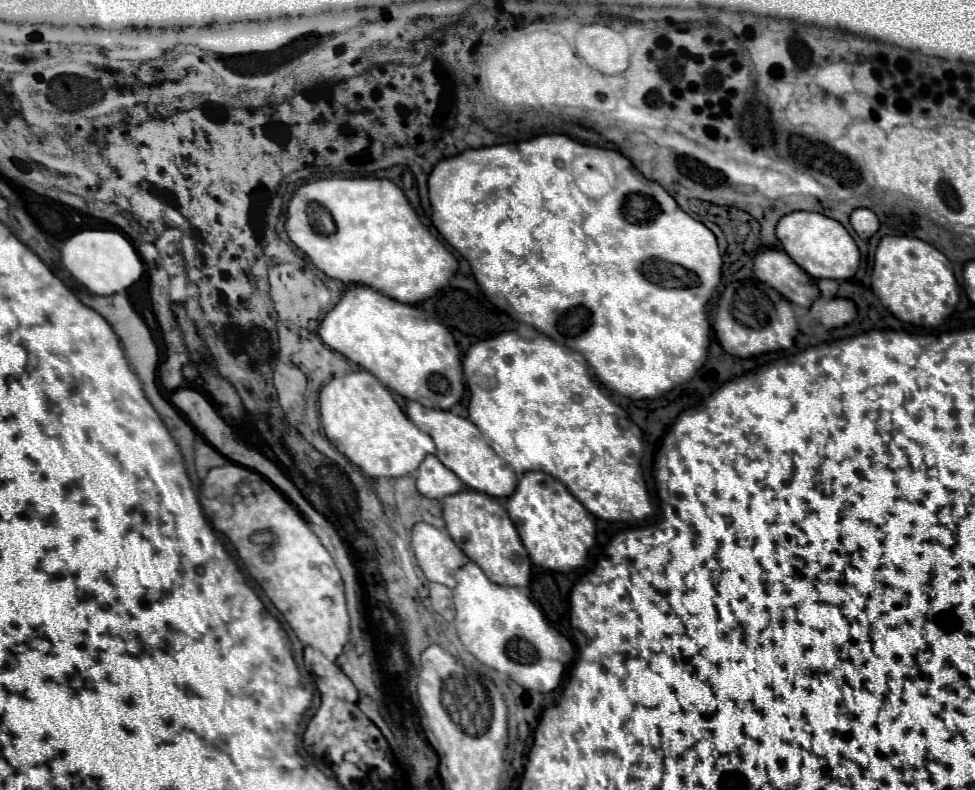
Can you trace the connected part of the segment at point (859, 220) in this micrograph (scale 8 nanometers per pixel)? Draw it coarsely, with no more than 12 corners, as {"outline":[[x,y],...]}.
{"outline":[[859,208],[851,214],[851,226],[863,240],[879,230],[871,210]]}

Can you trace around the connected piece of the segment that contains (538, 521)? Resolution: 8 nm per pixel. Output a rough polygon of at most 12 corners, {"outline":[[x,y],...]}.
{"outline":[[523,474],[507,512],[533,564],[571,572],[595,522],[563,482]]}

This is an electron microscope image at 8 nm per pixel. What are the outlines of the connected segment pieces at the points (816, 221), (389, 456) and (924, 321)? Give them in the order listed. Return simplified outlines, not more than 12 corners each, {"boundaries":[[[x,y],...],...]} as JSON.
{"boundaries":[[[791,212],[783,250],[811,278],[849,280],[859,248],[833,218]],[[367,370],[321,388],[331,444],[371,478],[409,476],[433,440]],[[883,236],[871,274],[901,322],[941,326],[959,302],[931,244]]]}

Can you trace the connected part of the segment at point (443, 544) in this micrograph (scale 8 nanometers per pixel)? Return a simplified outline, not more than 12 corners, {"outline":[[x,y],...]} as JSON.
{"outline":[[431,524],[411,532],[429,582],[455,588],[469,562],[451,536]]}

